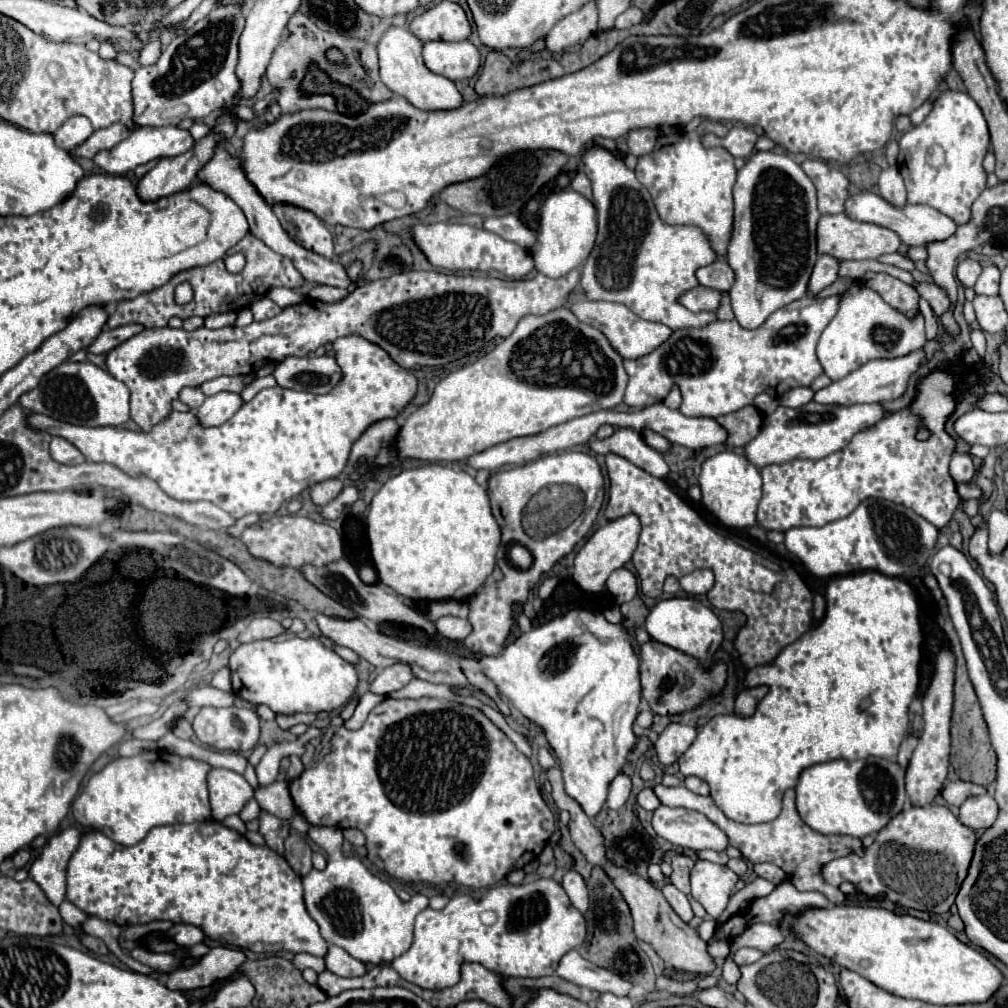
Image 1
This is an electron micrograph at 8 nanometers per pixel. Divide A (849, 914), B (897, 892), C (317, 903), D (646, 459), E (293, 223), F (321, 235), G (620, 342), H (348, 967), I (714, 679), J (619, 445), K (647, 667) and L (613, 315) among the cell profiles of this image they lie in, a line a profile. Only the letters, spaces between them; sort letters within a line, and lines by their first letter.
A
B
C
D J
E F
G L
H
I K

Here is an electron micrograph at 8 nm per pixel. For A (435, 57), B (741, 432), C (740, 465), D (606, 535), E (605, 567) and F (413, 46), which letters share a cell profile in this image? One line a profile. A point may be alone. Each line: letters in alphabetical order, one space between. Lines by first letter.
A
B
C
D E
F

